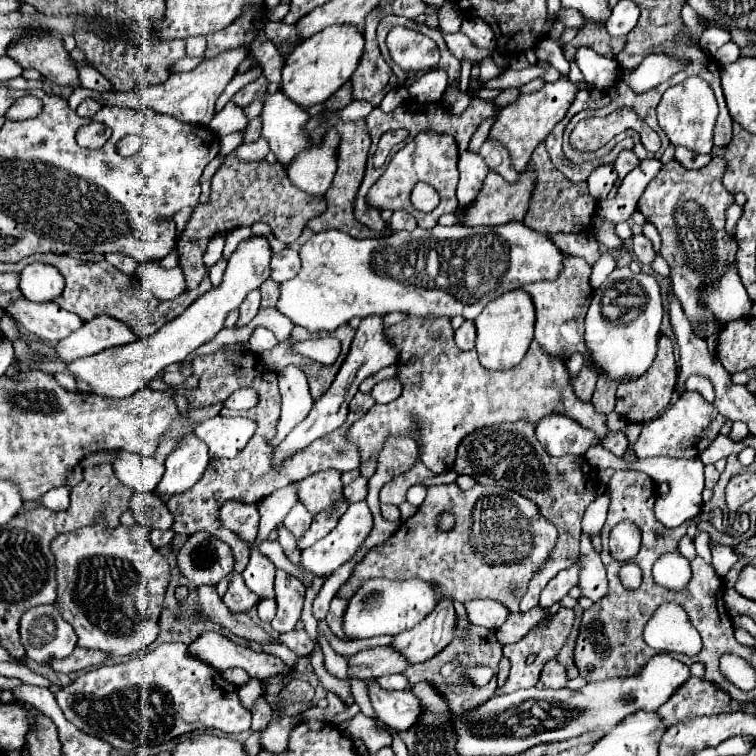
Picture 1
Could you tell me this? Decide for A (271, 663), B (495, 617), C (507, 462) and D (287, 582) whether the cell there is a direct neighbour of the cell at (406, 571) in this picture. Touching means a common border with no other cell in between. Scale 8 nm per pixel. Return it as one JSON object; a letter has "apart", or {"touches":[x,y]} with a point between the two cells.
{"A":"apart","B":{"touches":[492,600]},"C":{"touches":[542,516]},"D":"apart"}

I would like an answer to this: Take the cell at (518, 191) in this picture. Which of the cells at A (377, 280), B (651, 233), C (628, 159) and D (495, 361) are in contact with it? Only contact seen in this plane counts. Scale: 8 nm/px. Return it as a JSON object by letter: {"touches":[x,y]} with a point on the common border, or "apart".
{"A":{"touches":[491,225]},"B":"apart","C":"apart","D":"apart"}

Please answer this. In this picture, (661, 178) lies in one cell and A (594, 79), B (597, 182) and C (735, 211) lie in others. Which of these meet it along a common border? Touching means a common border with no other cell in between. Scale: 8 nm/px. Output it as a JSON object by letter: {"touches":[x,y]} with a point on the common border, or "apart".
{"A":"apart","B":"apart","C":{"touches":[724,220]}}

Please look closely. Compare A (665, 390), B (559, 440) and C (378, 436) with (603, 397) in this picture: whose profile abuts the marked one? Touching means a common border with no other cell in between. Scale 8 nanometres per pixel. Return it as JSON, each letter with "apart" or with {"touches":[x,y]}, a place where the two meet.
{"A":{"touches":[615,393]},"B":"apart","C":{"touches":[597,410]}}

